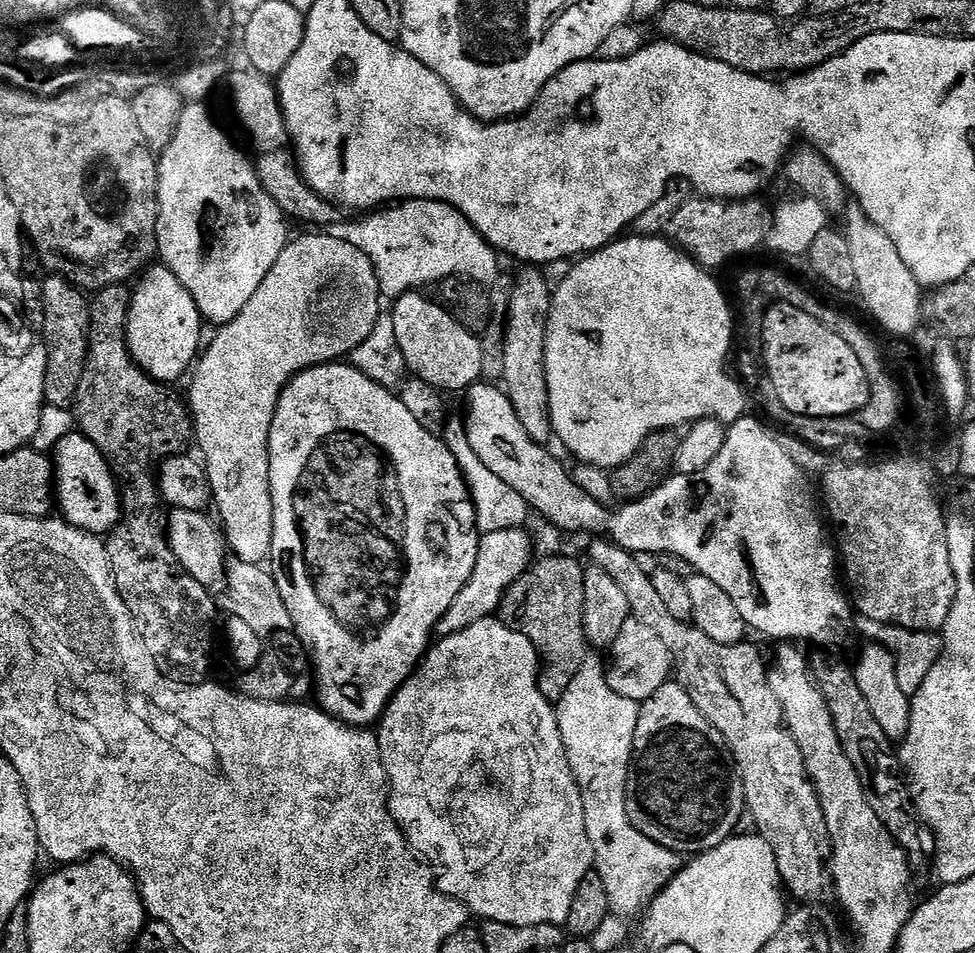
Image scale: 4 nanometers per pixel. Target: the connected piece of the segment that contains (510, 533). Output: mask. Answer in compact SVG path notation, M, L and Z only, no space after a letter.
M524 528L514 530L498 530L497 532L485 532L481 535L478 546L478 562L474 562L474 574L462 586L458 598L454 598L446 614L438 622L435 635L443 638L466 630L479 620L495 617L500 610L500 599L504 591L509 588L522 575L528 571L533 563L532 540L527 536Z

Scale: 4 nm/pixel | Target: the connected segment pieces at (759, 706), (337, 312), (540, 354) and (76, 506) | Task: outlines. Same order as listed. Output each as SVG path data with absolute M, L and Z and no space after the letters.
M596 538L591 541L593 544L588 548L588 556L595 567L606 570L606 574L610 574L610 578L614 578L614 583L619 586L626 594L626 602L630 602L630 610L632 616L638 622L642 622L642 626L650 626L650 630L654 630L654 634L658 634L658 638L662 638L663 644L666 645L666 650L670 650L670 658L672 659L672 671L674 673L675 683L681 684L686 690L686 694L690 694L690 698L694 702L694 706L698 706L701 714L708 719L710 726L714 726L714 730L718 730L718 734L722 734L722 738L728 743L728 748L732 752L732 763L736 765L737 772L740 773L740 780L744 784L744 807L747 815L752 815L752 820L756 823L755 831L764 839L769 846L774 850L774 858L778 866L778 874L782 881L783 887L786 889L787 895L794 899L800 900L796 902L816 902L824 891L829 891L830 888L830 861L832 859L832 843L830 842L830 834L828 827L824 821L822 814L822 806L818 802L818 794L816 788L812 785L812 780L808 776L806 770L806 762L802 758L802 750L798 750L798 742L794 742L791 732L788 731L784 722L784 711L778 702L778 698L774 698L774 690L770 690L770 682L768 681L768 668L766 660L760 657L760 652L751 642L735 644L734 646L722 646L718 642L714 642L714 638L706 638L706 634L702 634L702 630L695 628L689 621L679 620L674 618L674 614L670 614L670 610L666 610L665 604L662 602L662 597L658 594L658 589L654 587L649 569L644 569L639 564L637 557L633 553L628 552L622 546L618 546L610 538Z
M327 234L300 236L297 240L295 237L289 239L282 254L278 254L278 260L238 318L223 325L212 345L203 349L190 376L192 389L188 396L186 392L186 403L194 425L194 440L197 445L200 443L199 455L208 470L214 508L220 511L227 547L231 555L244 564L263 565L272 554L274 506L270 490L268 435L282 390L299 372L319 364L343 361L354 349L362 346L382 314L380 303L382 297L376 271L370 258L366 258L358 246L350 246L350 242L342 242L342 238Z
M524 270L511 285L508 294L508 315L504 325L504 378L502 387L518 414L518 422L535 444L547 445L553 439L550 394L546 382L546 330L552 309L553 289L540 270Z
M79 430L73 432L54 449L54 500L59 515L88 532L91 536L103 537L116 527L120 521L120 489L116 487L116 478L112 474L112 465Z

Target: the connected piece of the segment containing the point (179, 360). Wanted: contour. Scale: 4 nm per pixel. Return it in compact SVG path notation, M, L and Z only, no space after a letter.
M149 267L142 279L144 281L135 285L132 294L128 315L128 348L141 370L160 383L171 385L172 380L180 380L184 375L185 379L201 355L202 317L194 298L190 298L190 290L174 278L169 268Z

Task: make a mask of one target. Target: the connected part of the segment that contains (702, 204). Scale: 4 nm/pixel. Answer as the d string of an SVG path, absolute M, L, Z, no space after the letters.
M672 186L646 214L637 218L637 236L663 236L684 249L701 268L720 268L735 256L744 256L765 243L770 223L770 208L760 198L747 200L712 200L688 186Z

